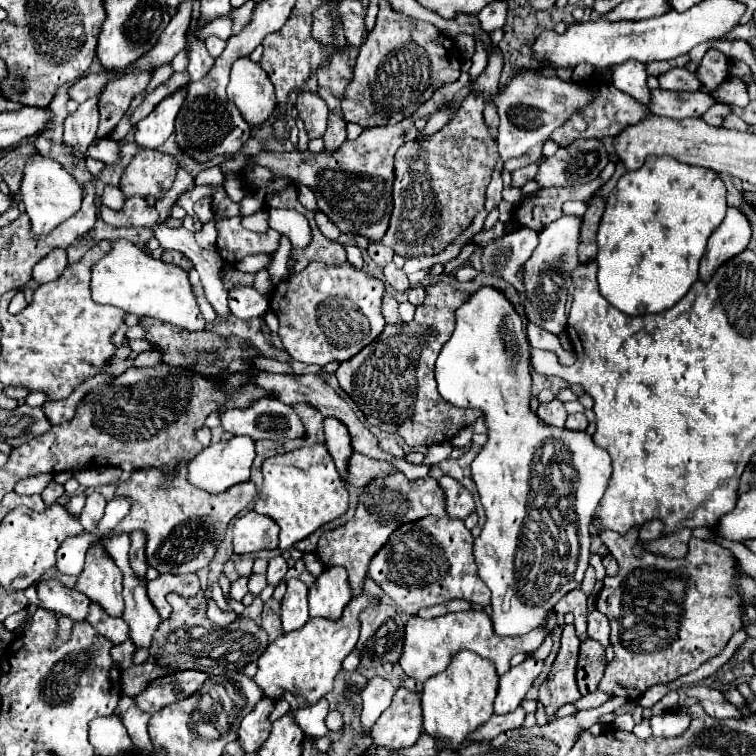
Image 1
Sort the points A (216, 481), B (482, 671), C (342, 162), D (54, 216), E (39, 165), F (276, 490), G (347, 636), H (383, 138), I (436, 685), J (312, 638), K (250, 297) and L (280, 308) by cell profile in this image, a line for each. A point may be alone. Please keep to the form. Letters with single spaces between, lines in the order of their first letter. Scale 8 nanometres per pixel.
A
B I
C H
D E
F
G J
K
L

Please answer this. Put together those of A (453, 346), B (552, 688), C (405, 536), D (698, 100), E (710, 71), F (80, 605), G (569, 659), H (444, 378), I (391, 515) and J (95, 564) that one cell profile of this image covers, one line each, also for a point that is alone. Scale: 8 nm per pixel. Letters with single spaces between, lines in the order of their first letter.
A H
B G
C
D
E
F
I
J

